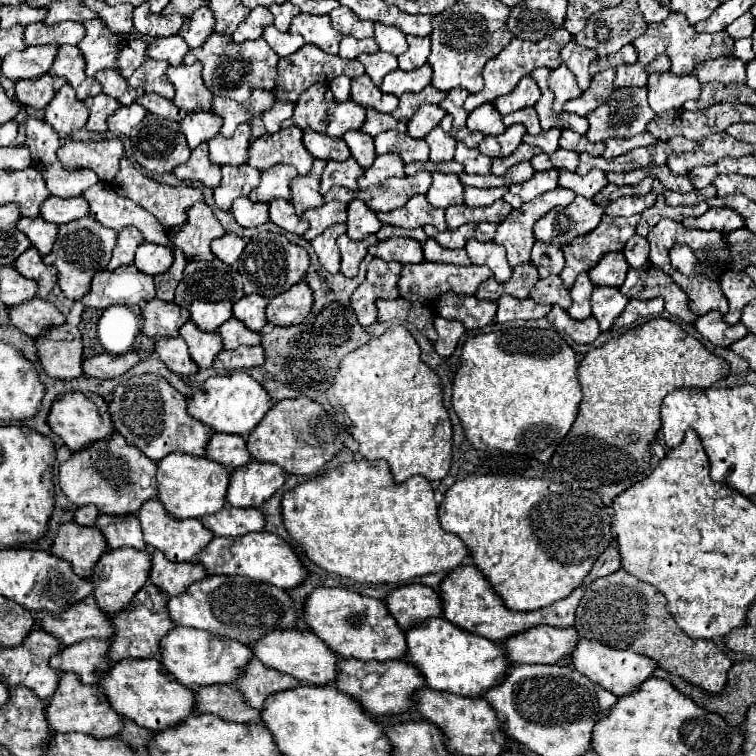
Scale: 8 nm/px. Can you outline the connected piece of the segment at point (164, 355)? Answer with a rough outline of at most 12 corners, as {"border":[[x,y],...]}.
{"border":[[161,337],[155,353],[173,373],[199,373],[181,337]]}

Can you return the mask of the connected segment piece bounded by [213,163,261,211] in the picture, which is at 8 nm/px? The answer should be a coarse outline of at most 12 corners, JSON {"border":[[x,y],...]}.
{"border":[[223,165],[215,187],[215,205],[231,209],[259,185],[259,171],[245,165]]}

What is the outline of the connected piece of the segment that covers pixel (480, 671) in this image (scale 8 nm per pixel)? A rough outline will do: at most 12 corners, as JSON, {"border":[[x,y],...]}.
{"border":[[445,617],[407,631],[427,687],[481,697],[511,661]]}

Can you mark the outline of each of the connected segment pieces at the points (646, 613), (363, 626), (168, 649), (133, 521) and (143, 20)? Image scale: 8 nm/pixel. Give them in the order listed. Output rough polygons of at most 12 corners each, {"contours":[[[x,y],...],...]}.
{"contours":[[[625,569],[593,581],[581,637],[631,649],[709,693],[733,661],[689,639]],[[317,587],[305,621],[337,657],[405,657],[379,599]],[[175,627],[161,663],[183,685],[231,685],[251,647]],[[99,515],[109,549],[145,549],[137,515]],[[149,3],[133,11],[135,29],[159,39],[177,35],[185,15],[153,15]]]}

